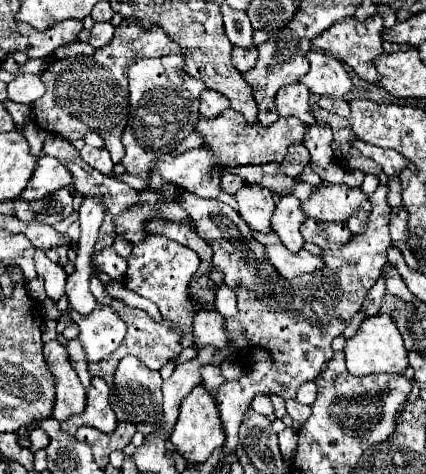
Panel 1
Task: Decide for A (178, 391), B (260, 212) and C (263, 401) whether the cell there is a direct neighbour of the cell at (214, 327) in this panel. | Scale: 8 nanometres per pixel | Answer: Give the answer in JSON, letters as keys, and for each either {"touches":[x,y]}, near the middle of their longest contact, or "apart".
{"A":{"touches":[210,346]},"B":"apart","C":"apart"}

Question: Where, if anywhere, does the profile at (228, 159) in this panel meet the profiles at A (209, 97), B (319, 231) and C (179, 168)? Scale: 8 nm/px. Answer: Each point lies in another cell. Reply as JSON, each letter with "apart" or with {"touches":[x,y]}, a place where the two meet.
{"A":{"touches":[214,116]},"B":"apart","C":{"touches":[211,153]}}

